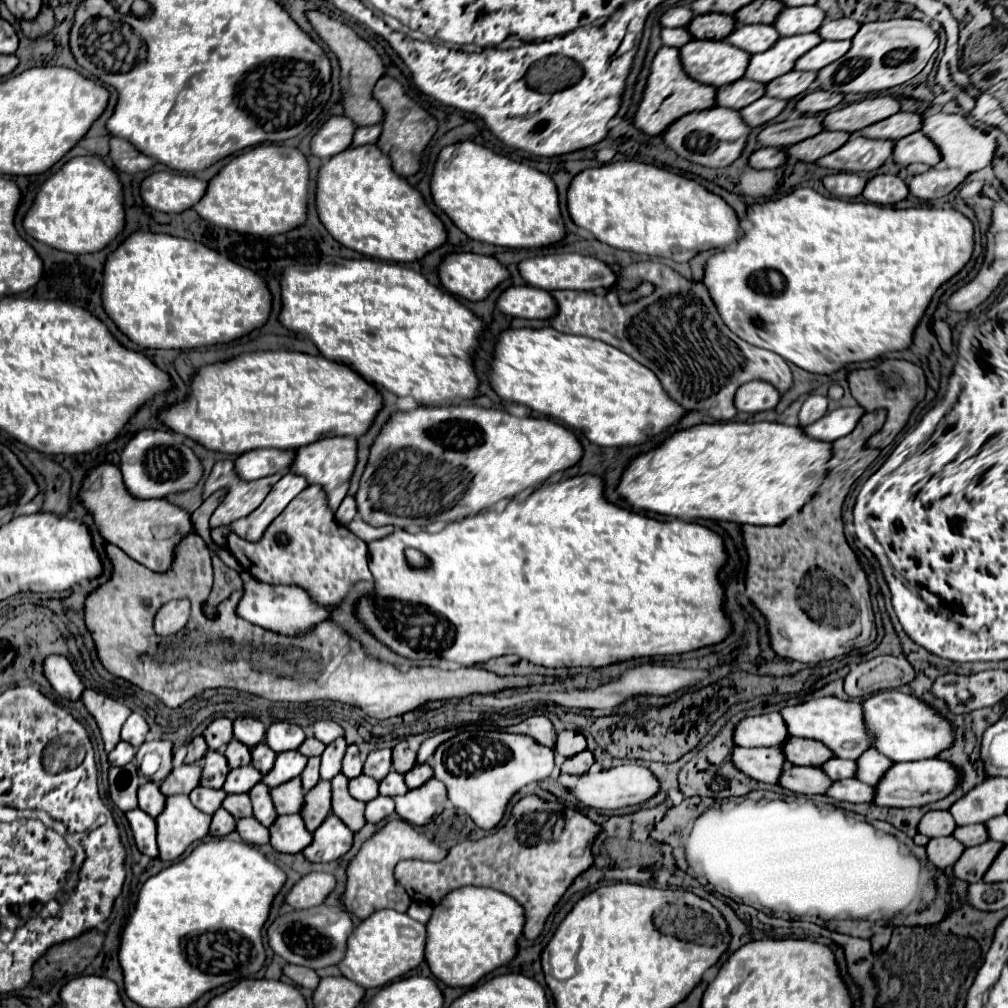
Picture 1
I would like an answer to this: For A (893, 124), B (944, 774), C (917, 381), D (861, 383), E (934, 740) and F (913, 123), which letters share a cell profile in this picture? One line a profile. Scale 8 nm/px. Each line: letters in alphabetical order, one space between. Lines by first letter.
A F
B
C D
E

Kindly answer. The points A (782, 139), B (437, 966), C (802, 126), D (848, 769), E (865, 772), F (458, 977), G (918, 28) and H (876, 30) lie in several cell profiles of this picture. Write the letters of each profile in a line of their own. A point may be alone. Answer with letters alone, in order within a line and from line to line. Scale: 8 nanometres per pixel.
A C
B F
D
E
G H

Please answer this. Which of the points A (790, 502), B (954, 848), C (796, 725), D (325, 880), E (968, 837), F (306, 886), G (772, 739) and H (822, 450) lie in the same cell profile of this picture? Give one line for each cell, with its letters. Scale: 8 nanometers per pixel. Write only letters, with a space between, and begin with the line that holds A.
A H
B
C
D F
E
G

